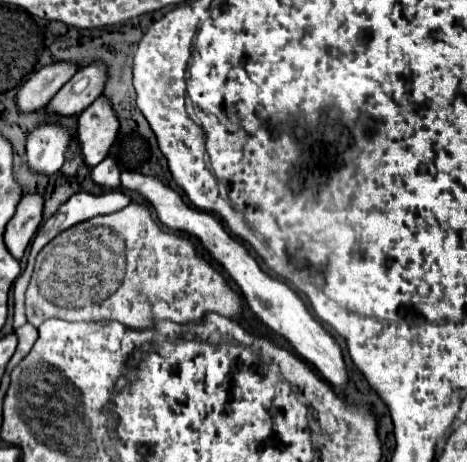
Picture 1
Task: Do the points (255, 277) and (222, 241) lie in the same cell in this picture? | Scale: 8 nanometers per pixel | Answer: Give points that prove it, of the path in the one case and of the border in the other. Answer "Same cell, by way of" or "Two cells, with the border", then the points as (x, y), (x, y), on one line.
Same cell, by way of (241, 256)

